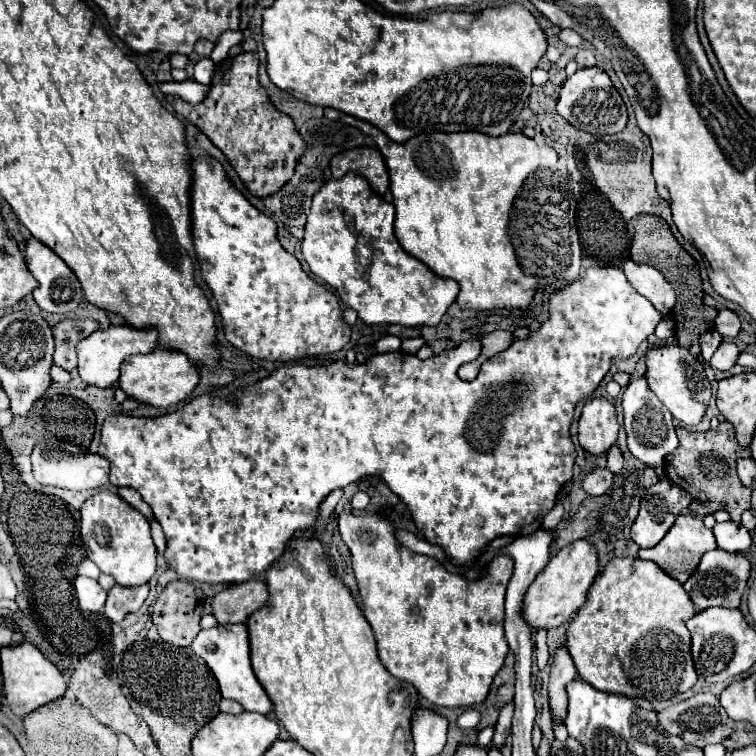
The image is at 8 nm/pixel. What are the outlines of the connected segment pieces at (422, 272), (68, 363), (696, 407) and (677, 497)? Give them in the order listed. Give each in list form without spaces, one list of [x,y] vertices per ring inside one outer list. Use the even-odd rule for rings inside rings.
[[[356,173],[342,179],[330,179],[314,195],[308,223],[304,229],[302,255],[310,271],[336,289],[342,303],[358,313],[366,323],[398,323],[398,325],[438,325],[446,309],[458,295],[458,283],[434,275],[422,261],[408,255],[394,237],[394,205],[372,191],[368,181]]]
[[[66,319],[52,327],[56,339],[54,351],[54,365],[60,365],[68,371],[76,371],[76,343],[86,339],[98,329],[98,321],[94,319]]]
[[[650,347],[646,357],[646,379],[650,389],[656,397],[668,407],[668,411],[678,419],[682,425],[698,425],[706,413],[712,387],[706,379],[704,367],[690,355],[684,347]]]
[[[658,481],[646,491],[640,503],[640,513],[632,525],[632,541],[640,547],[658,545],[680,511],[693,501],[689,493],[672,481]]]

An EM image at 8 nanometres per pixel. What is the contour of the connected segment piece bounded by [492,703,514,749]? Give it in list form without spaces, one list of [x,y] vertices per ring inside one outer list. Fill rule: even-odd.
[[[508,703],[504,707],[504,711],[500,713],[500,719],[494,727],[494,739],[492,739],[492,745],[502,749],[506,745],[506,737],[510,733],[510,725],[512,725],[512,715],[514,715],[514,703]]]

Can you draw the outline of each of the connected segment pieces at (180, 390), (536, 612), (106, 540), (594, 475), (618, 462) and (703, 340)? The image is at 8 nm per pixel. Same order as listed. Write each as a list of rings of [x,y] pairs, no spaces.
[[[156,347],[152,353],[132,355],[124,359],[120,369],[120,387],[126,391],[126,395],[152,407],[178,405],[180,401],[190,397],[198,381],[200,381],[200,369],[188,359],[188,355],[160,347]]]
[[[580,539],[576,543],[562,547],[554,557],[550,557],[544,571],[538,575],[538,579],[526,591],[524,619],[528,621],[528,625],[536,631],[540,627],[552,629],[552,627],[566,623],[584,605],[588,589],[592,587],[598,571],[600,571],[598,555],[596,555],[596,547],[592,547],[592,543]]]
[[[100,491],[82,503],[80,519],[88,559],[92,559],[102,573],[112,575],[116,583],[124,587],[150,581],[156,571],[156,547],[150,535],[150,523],[140,511],[130,507],[118,493]]]
[[[596,467],[592,473],[584,475],[584,479],[580,481],[580,487],[588,493],[588,495],[602,495],[606,493],[606,489],[612,483],[612,473],[608,469]]]
[[[614,445],[612,449],[608,449],[608,469],[612,471],[612,473],[620,473],[620,469],[622,469],[622,453],[620,453],[620,449],[618,449],[618,445]]]
[[[706,331],[704,335],[700,335],[700,349],[702,349],[702,355],[704,355],[706,361],[710,361],[714,351],[720,347],[722,339],[724,337],[718,331]]]

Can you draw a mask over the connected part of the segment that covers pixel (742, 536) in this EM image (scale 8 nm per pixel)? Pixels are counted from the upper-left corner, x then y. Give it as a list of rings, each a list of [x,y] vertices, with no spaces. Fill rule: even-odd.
[[[734,521],[728,523],[716,523],[714,525],[714,537],[718,541],[718,547],[728,553],[742,553],[750,547],[752,537],[744,525],[738,525]]]

